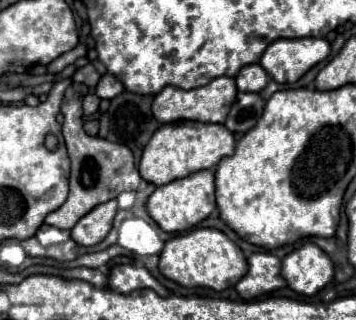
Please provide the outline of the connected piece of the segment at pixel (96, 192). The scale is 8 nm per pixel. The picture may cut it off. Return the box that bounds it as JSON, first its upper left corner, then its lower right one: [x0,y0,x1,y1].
[45,82,141,230]

